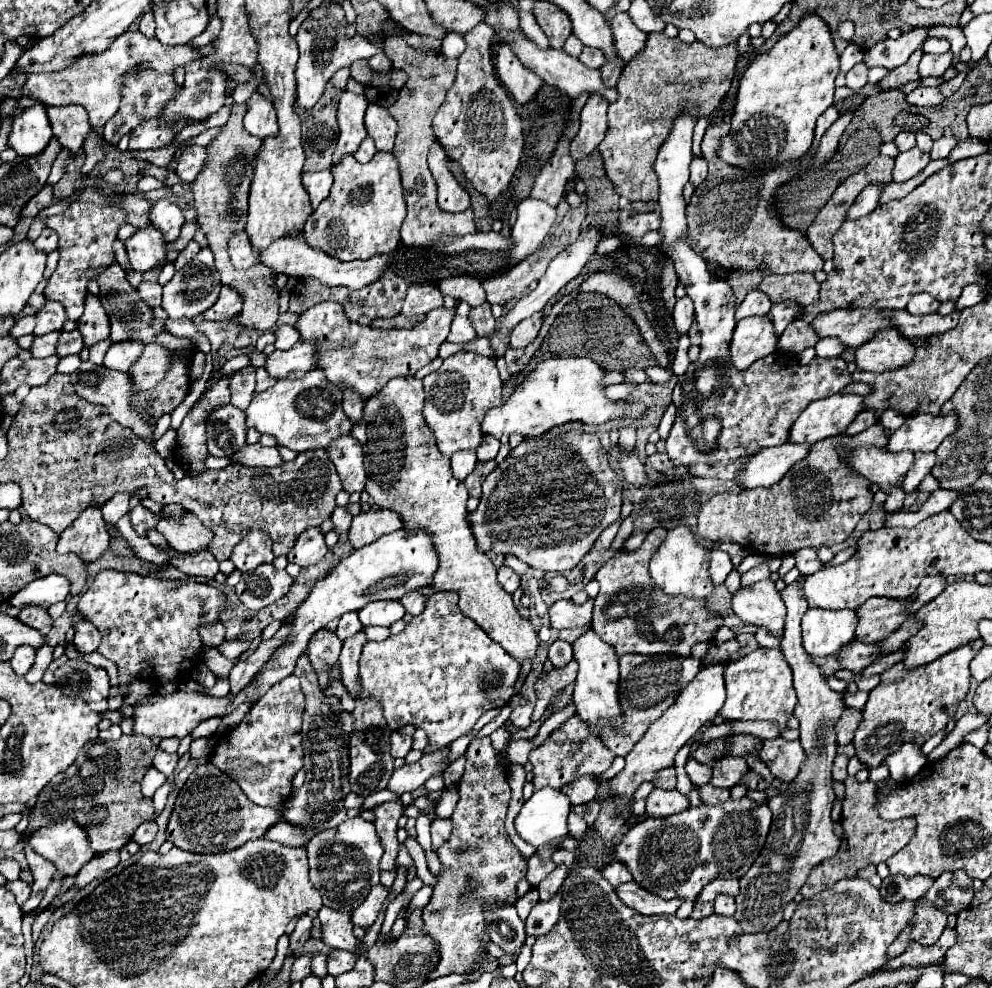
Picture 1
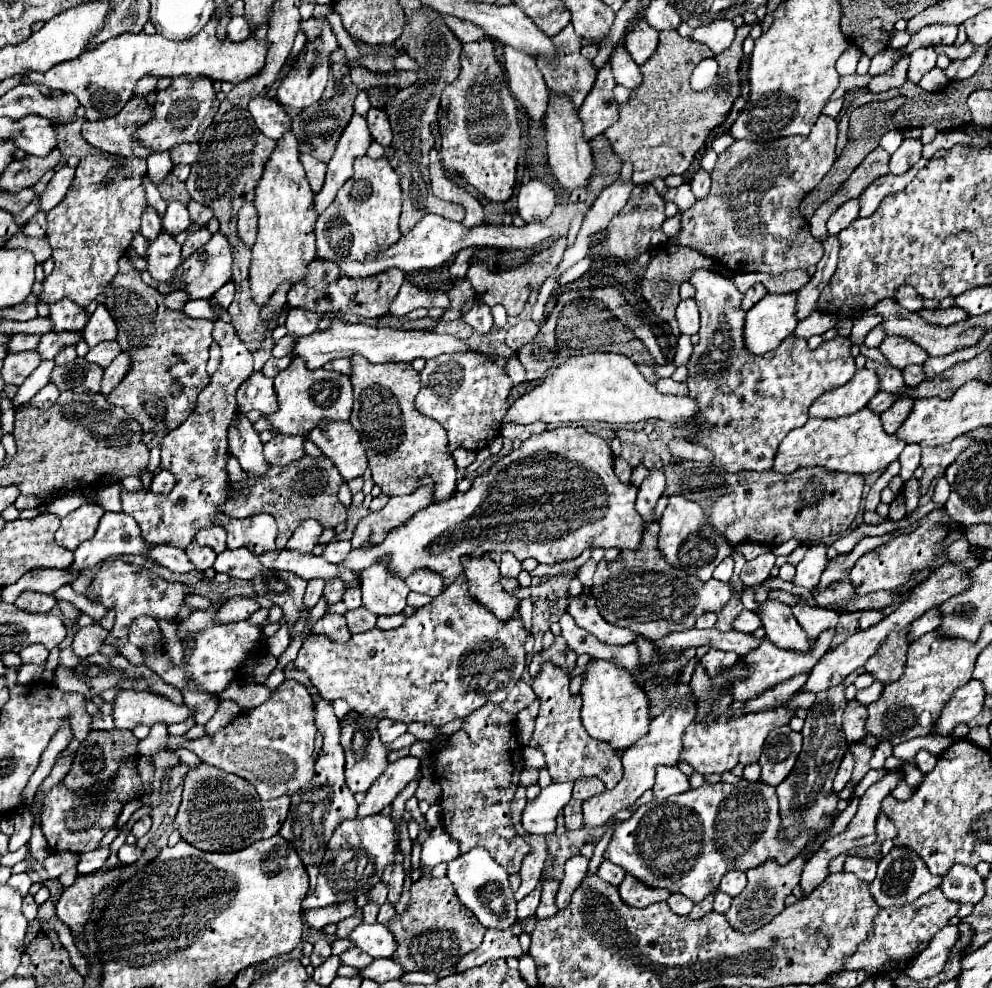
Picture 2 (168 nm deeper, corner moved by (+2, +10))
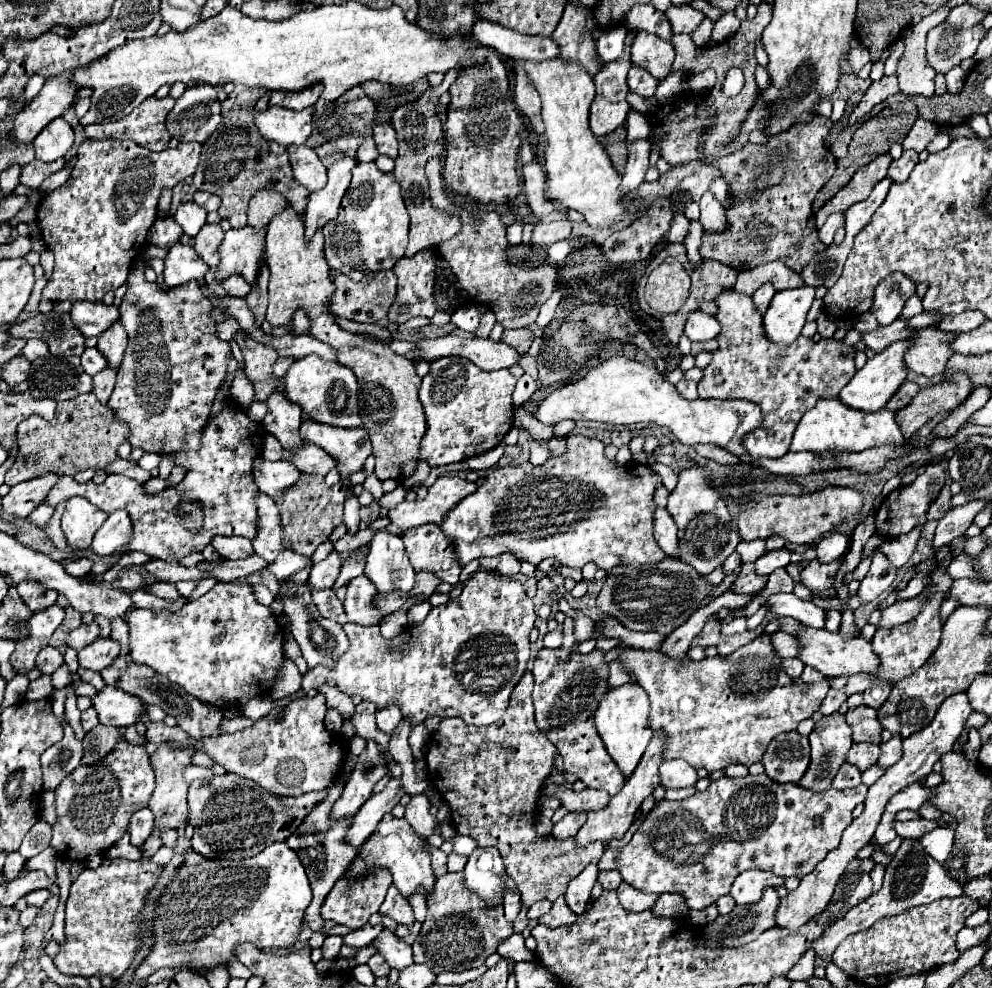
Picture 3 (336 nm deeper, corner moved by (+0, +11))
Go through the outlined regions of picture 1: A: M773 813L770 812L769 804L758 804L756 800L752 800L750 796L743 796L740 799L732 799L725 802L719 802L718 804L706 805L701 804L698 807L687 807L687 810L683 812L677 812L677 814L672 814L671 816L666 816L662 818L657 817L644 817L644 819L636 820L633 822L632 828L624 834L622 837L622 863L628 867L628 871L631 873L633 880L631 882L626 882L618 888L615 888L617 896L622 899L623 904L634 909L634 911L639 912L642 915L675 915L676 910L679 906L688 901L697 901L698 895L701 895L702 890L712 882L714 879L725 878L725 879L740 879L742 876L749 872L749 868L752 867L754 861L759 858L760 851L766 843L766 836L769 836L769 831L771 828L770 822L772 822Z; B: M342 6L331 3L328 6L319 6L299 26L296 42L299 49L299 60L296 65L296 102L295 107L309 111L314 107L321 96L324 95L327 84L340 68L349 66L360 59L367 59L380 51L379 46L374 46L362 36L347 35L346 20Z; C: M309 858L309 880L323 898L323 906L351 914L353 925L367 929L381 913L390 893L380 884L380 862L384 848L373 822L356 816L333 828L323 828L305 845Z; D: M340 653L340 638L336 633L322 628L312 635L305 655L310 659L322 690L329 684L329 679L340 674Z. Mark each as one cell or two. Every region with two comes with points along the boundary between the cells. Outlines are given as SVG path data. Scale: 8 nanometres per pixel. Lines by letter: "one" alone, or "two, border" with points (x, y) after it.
A: two, border (633, 880), (647, 891), (664, 898), (682, 898), (685, 900)
B: one
C: two, border (379, 884), (369, 891), (351, 913)
D: one

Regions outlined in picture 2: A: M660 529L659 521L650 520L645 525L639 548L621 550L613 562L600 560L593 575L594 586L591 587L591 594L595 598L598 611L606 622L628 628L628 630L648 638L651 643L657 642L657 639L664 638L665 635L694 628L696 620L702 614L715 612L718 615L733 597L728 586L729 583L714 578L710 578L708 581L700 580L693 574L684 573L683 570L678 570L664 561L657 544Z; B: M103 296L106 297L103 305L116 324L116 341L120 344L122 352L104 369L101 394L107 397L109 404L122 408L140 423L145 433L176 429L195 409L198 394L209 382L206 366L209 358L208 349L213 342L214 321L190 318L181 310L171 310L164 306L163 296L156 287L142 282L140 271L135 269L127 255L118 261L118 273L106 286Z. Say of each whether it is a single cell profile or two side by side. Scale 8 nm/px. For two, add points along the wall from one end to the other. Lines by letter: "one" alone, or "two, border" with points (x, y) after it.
A: one
B: two, border (122, 351), (126, 350), (131, 355), (131, 366), (119, 384), (107, 396)

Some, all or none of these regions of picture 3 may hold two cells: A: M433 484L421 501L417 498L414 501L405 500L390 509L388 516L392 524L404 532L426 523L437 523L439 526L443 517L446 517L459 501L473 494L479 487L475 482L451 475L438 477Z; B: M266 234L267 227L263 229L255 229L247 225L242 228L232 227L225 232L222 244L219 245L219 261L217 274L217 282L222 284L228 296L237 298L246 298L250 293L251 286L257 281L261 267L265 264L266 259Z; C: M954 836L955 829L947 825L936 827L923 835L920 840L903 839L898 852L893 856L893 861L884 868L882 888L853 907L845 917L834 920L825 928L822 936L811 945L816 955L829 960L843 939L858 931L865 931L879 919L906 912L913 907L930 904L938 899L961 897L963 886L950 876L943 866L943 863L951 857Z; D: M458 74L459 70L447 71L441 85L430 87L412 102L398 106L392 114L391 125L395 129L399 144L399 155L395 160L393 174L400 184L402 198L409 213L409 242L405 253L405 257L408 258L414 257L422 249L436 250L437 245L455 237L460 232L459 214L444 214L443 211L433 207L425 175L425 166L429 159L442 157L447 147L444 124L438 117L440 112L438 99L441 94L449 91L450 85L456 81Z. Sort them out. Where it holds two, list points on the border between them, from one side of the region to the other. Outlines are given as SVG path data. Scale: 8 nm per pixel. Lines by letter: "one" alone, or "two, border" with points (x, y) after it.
A: one
B: two, border (220, 282), (230, 273), (237, 273), (251, 285)
C: two, border (919, 840), (921, 846), (942, 864)
D: one

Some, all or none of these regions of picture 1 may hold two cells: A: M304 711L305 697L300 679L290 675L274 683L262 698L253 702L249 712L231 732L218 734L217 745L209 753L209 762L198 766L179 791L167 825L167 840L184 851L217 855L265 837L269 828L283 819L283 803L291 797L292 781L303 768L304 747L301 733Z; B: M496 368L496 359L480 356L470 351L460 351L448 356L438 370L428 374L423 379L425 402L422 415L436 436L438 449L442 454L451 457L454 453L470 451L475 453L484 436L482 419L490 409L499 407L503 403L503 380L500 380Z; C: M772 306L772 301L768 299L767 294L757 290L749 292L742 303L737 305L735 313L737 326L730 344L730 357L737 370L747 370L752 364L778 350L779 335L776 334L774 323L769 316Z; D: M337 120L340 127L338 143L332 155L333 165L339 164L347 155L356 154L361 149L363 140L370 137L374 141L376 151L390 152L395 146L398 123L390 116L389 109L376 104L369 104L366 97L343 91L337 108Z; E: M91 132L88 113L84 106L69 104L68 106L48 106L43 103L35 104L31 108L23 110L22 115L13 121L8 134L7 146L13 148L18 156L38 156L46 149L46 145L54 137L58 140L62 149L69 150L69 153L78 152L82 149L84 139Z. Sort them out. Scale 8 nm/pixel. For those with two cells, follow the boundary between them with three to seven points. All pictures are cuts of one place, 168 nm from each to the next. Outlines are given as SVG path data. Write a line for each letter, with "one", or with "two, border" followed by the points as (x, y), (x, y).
A: two, border (209, 760), (215, 767), (226, 773), (256, 804), (262, 806), (282, 805)
B: one
C: two, border (768, 314), (743, 317), (737, 321)
D: two, border (369, 104), (364, 112), (364, 127), (367, 136)
E: two, border (46, 107), (45, 113), (49, 119), (53, 136)

